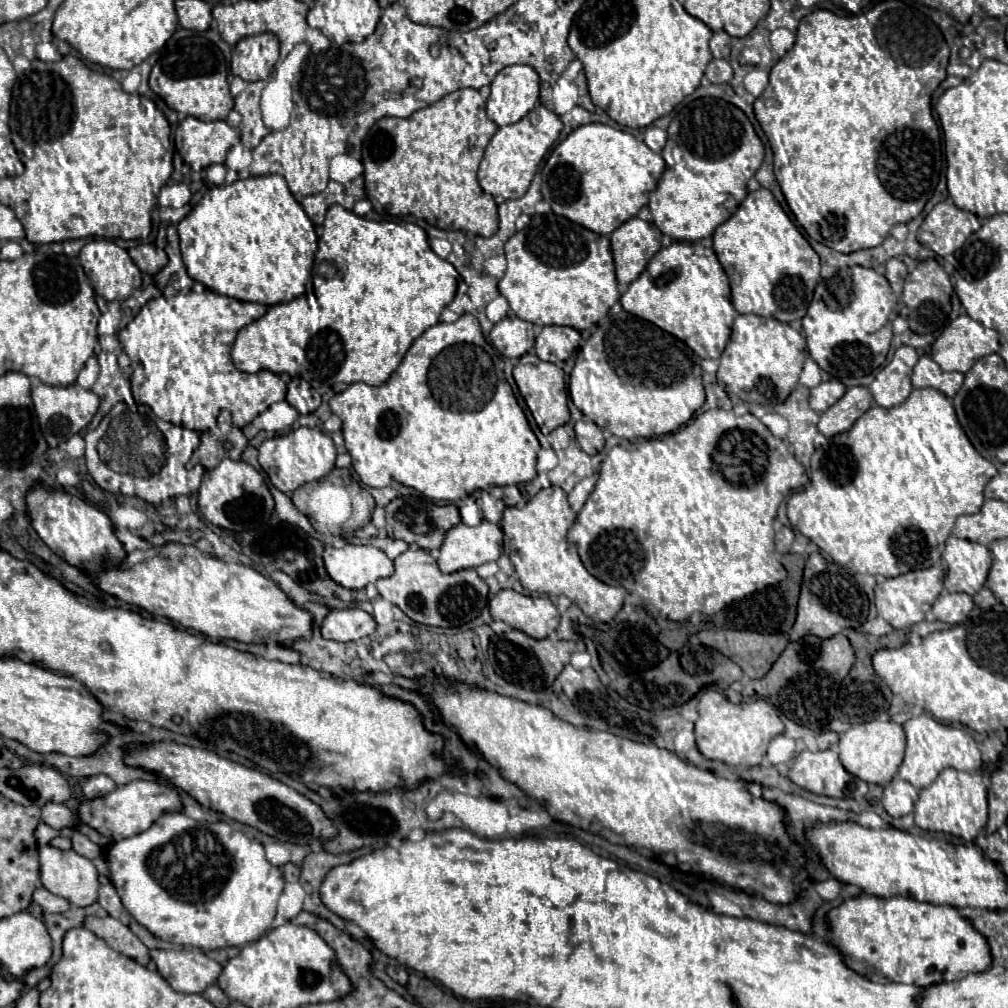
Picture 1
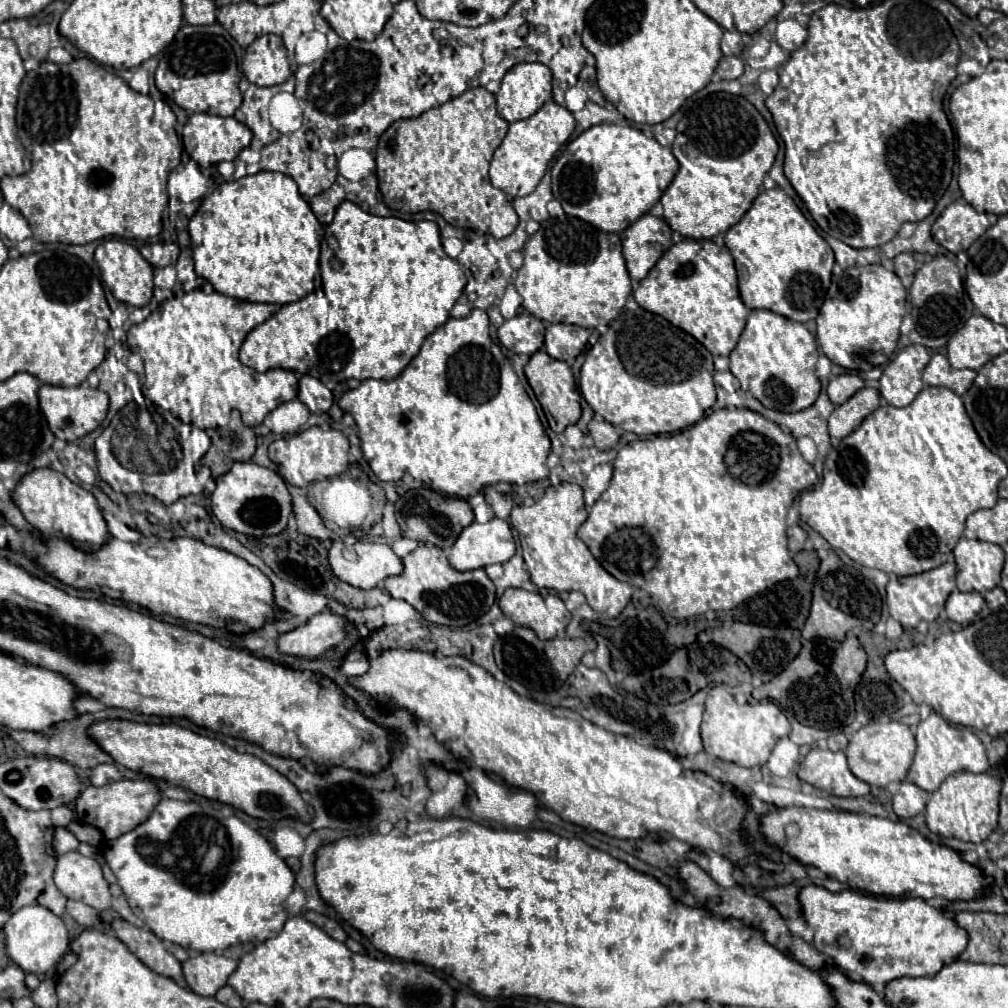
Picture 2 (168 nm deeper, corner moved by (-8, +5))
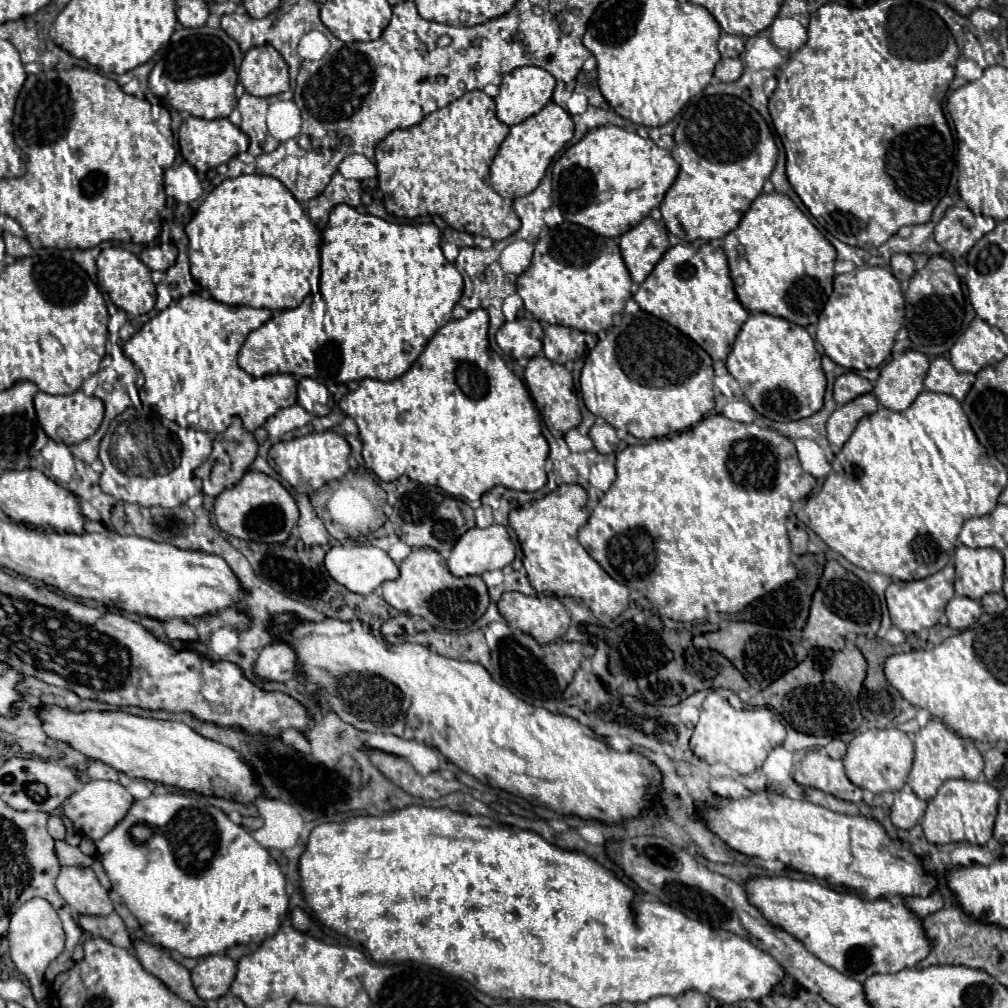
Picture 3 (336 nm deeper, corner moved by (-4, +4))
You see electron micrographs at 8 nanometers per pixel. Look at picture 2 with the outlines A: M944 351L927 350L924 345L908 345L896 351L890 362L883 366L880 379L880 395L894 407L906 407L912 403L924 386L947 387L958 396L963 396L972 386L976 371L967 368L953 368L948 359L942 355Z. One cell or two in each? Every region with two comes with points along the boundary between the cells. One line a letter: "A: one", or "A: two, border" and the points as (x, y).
A: two, border (932, 352), (930, 354), (931, 357), (921, 372), (921, 380), (925, 385)

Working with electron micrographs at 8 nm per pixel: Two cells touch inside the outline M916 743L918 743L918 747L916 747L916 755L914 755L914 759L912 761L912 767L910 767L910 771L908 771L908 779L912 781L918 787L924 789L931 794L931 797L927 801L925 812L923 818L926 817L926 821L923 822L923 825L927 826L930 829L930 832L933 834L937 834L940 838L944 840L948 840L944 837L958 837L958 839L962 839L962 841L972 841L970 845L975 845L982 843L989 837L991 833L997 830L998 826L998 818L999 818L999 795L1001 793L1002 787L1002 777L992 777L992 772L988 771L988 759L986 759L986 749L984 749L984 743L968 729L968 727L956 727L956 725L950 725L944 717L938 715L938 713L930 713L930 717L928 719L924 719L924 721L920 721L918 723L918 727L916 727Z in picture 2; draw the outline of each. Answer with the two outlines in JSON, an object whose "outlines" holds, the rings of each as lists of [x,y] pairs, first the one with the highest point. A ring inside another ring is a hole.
{"outlines":[[[[930,713],[928,719],[918,723],[916,743],[918,743],[916,755],[914,755],[912,767],[910,767],[907,776],[912,783],[929,793],[937,791],[944,779],[952,773],[957,773],[957,771],[984,773],[990,767],[988,759],[986,759],[984,743],[968,727],[950,725],[938,713]]],[[[957,771],[957,773],[952,773],[949,777],[946,777],[944,781],[941,783],[940,787],[938,787],[937,791],[931,792],[931,797],[927,801],[925,812],[923,815],[923,818],[926,817],[926,821],[923,822],[923,825],[927,826],[928,829],[930,829],[930,832],[933,834],[937,834],[940,838],[944,840],[948,840],[943,838],[944,837],[958,837],[958,839],[962,839],[962,841],[972,841],[970,845],[975,845],[982,843],[989,837],[991,833],[997,830],[998,826],[998,818],[999,818],[999,795],[1001,793],[1001,787],[1002,787],[1002,777],[992,777],[992,772],[987,771],[984,773],[969,773],[969,771]]]]}

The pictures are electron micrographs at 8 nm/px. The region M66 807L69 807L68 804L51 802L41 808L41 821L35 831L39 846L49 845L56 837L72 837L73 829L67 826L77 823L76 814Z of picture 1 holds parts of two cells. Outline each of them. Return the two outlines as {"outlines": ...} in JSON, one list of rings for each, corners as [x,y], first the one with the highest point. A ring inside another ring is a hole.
{"outlines":[[[[54,802],[46,804],[41,808],[41,822],[45,822],[54,829],[64,829],[64,827],[76,824],[76,814],[74,810],[68,810],[68,804],[57,804]]],[[[45,822],[38,823],[38,827],[35,831],[35,838],[39,846],[49,845],[50,841],[56,837],[71,838],[73,829],[70,827],[64,827],[64,829],[54,829],[49,827]]]]}

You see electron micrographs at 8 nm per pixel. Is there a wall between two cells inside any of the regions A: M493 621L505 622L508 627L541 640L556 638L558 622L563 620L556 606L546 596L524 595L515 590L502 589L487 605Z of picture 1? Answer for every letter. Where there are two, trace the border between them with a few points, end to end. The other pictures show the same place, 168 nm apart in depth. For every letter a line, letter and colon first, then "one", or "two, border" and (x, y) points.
A: one

